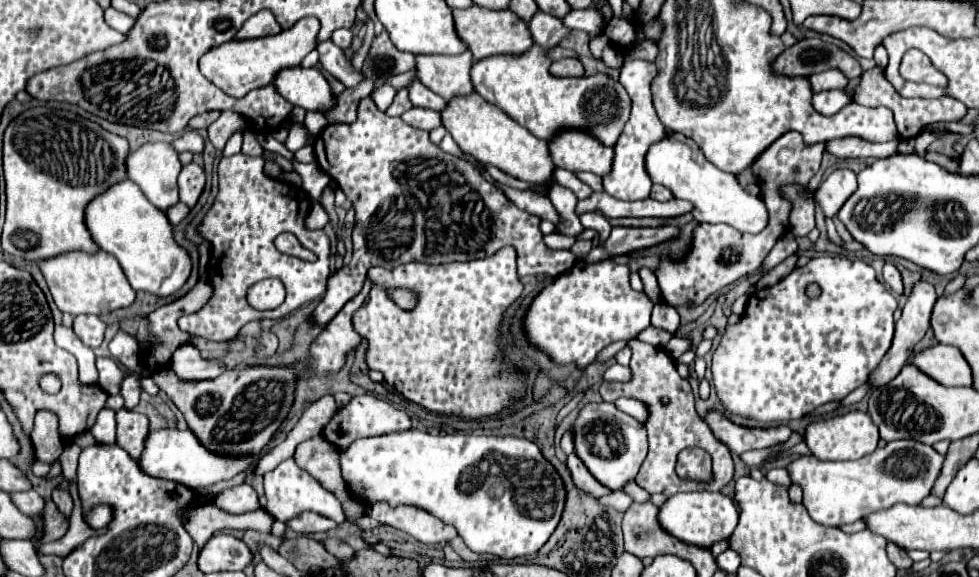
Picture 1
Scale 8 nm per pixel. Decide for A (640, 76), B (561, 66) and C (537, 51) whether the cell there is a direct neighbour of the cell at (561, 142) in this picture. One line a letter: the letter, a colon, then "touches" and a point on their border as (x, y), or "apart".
A: touches (611, 162)
B: apart
C: touches (585, 131)

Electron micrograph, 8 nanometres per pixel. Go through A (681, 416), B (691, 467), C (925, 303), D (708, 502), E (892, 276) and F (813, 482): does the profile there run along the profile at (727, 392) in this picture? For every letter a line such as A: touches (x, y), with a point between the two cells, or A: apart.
A: apart
B: apart
C: touches (884, 355)
D: apart
E: touches (886, 285)
F: apart

